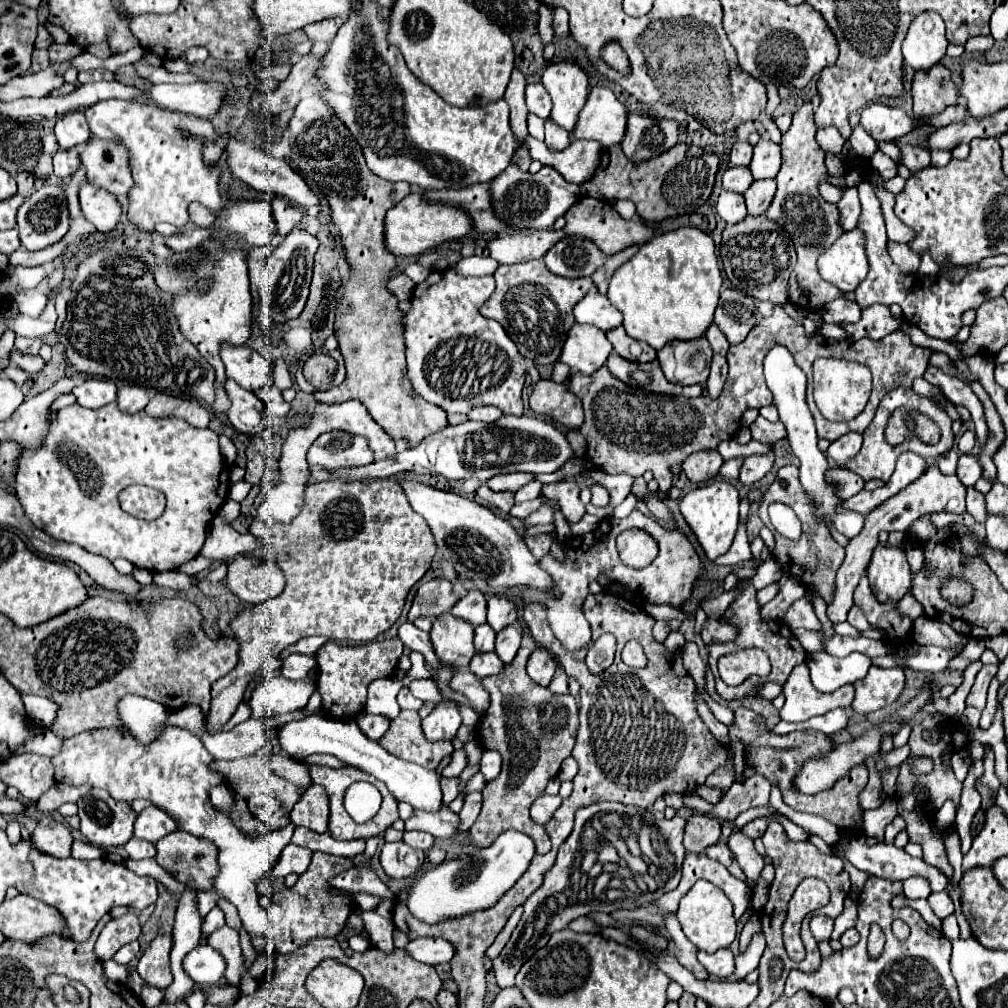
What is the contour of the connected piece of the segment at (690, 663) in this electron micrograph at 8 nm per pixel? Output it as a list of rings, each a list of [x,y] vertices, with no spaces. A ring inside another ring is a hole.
[[[686,642],[681,649],[683,665],[694,678],[698,692],[706,689],[706,665],[695,642]]]

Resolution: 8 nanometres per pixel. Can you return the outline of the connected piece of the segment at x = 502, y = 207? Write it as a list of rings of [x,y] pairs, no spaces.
[[[510,164],[492,182],[492,204],[496,214],[512,224],[516,230],[546,230],[556,218],[564,216],[566,210],[580,200],[580,188],[566,182],[554,168],[544,166],[538,174],[522,172],[516,164]]]

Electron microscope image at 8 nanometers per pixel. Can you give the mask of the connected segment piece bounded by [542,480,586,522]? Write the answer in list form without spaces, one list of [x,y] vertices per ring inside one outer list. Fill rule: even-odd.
[[[562,480],[556,484],[546,484],[542,488],[542,494],[550,500],[554,500],[568,522],[580,522],[580,518],[586,514],[584,504],[580,502],[580,488],[572,480]]]

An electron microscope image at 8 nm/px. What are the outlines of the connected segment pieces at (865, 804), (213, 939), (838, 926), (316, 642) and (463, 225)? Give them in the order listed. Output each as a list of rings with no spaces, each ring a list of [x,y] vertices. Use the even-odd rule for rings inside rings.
[[[868,758],[865,762],[869,770],[869,780],[858,796],[859,805],[863,811],[878,808],[880,803],[883,803],[886,799],[886,794],[882,789],[882,782],[880,782],[880,774],[875,769],[875,763],[876,758]]]
[[[222,926],[220,930],[214,930],[208,936],[208,944],[224,956],[224,960],[226,960],[226,970],[224,970],[226,980],[230,984],[238,984],[240,976],[244,972],[242,952],[240,952],[240,944],[238,944],[238,932],[228,928],[228,926]]]
[[[850,896],[844,900],[844,912],[836,918],[834,924],[834,932],[832,932],[832,940],[840,938],[848,928],[852,928],[856,924],[856,900],[852,900]]]
[[[328,636],[302,638],[302,640],[298,640],[296,644],[292,644],[290,648],[286,648],[286,652],[282,652],[278,658],[286,658],[286,656],[290,656],[290,654],[294,654],[294,652],[300,652],[300,654],[306,654],[306,656],[314,656],[314,654],[318,652],[318,648],[324,646],[324,644],[330,642],[330,640],[332,640],[332,638],[328,638]]]
[[[424,192],[408,194],[400,204],[396,204],[386,214],[386,246],[396,256],[418,256],[442,242],[464,238],[472,230],[472,218],[466,210],[450,204],[428,202],[424,200]]]

